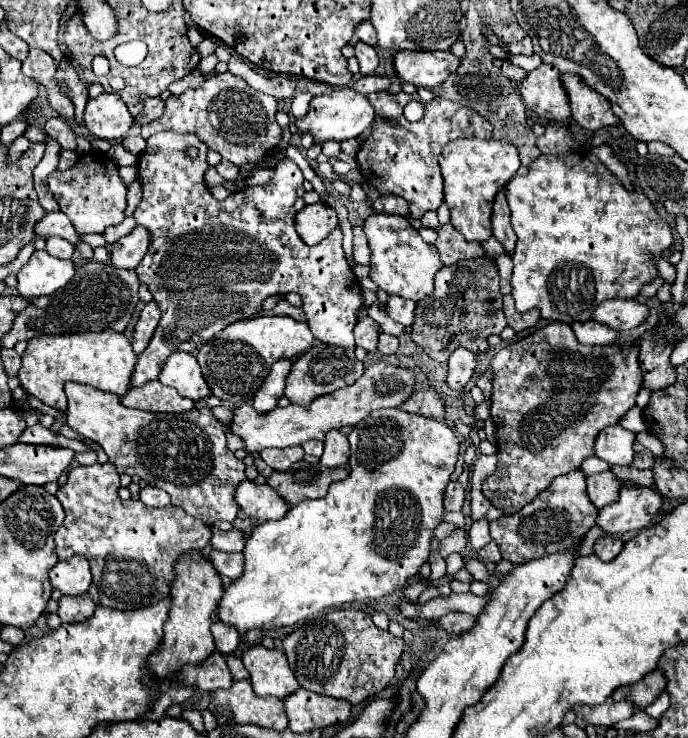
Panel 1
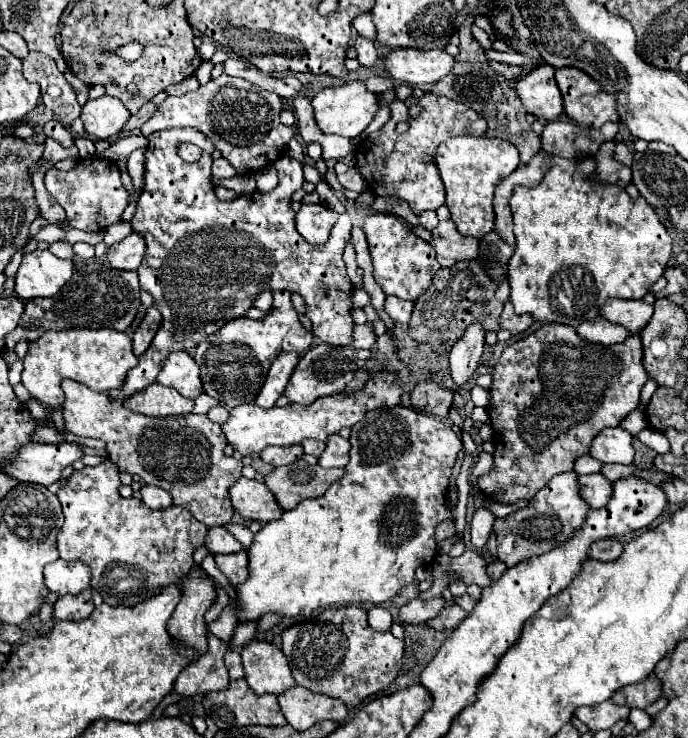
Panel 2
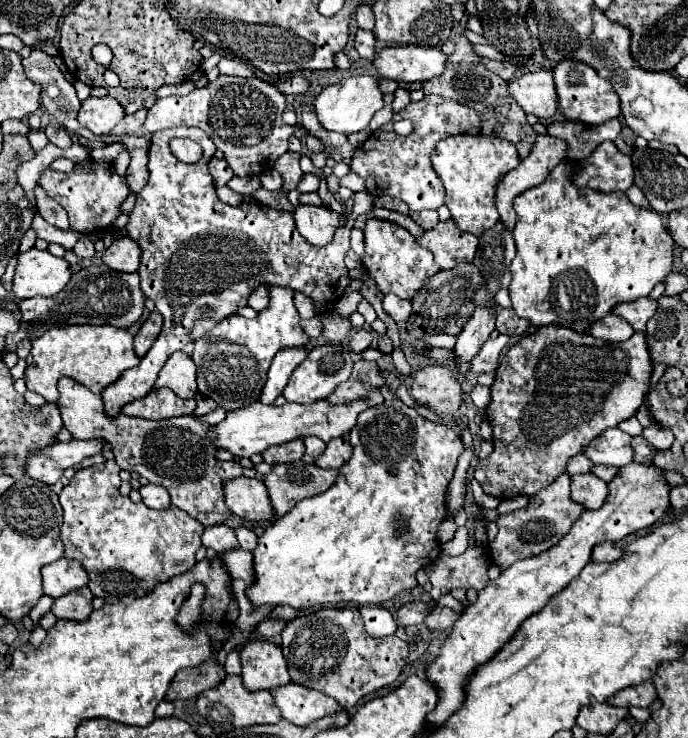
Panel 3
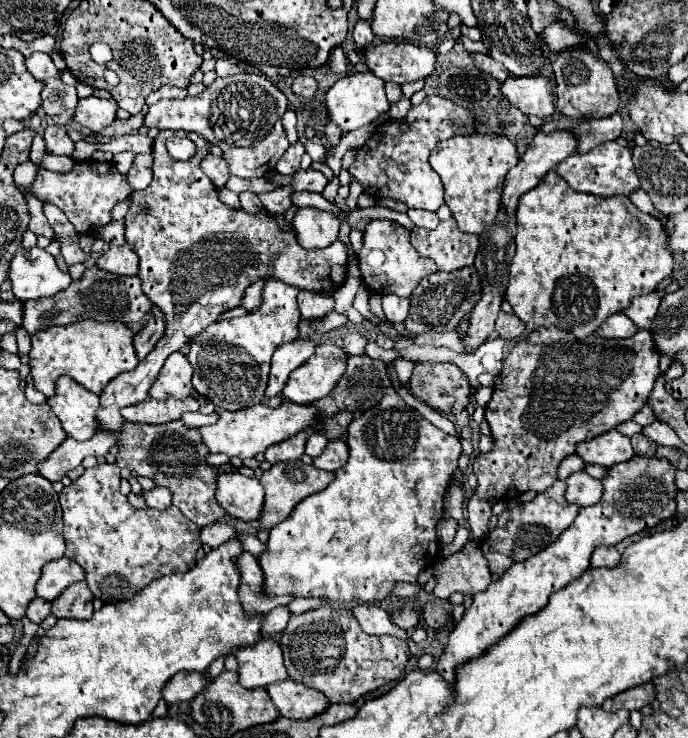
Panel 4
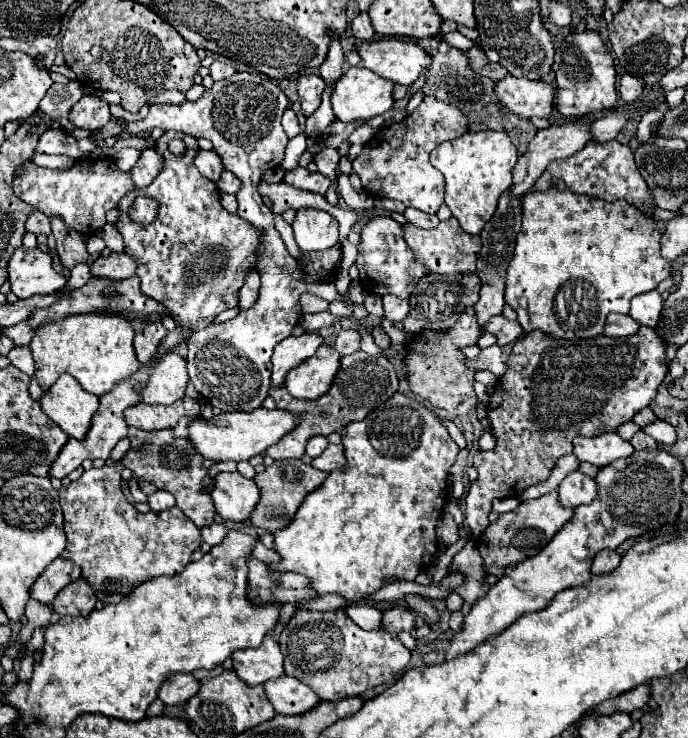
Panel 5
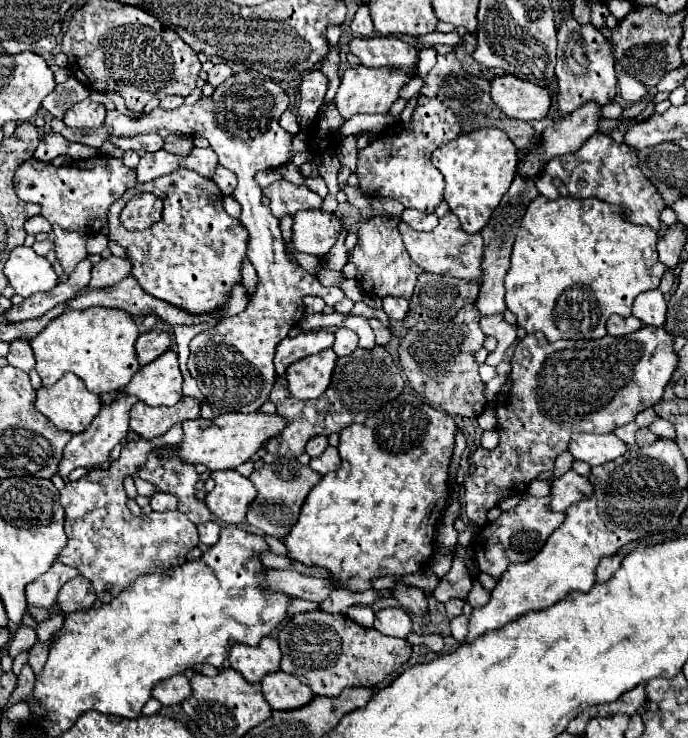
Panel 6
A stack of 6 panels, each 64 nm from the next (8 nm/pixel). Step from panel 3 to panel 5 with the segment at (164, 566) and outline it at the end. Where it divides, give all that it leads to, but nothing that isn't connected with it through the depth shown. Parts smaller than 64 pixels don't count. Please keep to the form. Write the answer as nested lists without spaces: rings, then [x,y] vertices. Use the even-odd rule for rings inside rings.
[[[116,462],[112,466],[90,468],[68,488],[60,490],[60,506],[64,512],[64,532],[68,544],[62,558],[80,564],[82,578],[94,588],[98,600],[116,602],[126,588],[136,588],[140,582],[156,576],[174,576],[192,560],[192,552],[200,548],[202,538],[198,526],[184,516],[180,508],[164,512],[140,514],[122,492],[120,472],[126,466]],[[112,582],[122,592],[110,590]]]

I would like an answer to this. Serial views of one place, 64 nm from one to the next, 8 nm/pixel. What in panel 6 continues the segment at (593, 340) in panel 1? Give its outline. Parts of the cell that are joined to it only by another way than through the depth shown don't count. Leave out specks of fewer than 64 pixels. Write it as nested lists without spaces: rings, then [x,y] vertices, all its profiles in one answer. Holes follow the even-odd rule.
[[[610,316],[608,320],[608,334],[612,336],[626,336],[632,334],[636,330],[640,330],[644,324],[640,324],[640,320],[636,320],[634,316]]]

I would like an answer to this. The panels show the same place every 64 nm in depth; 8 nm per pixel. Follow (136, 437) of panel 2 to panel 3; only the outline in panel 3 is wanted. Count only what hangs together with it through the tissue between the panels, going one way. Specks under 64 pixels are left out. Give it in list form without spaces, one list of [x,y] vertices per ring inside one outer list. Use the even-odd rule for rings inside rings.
[[[60,378],[58,392],[60,398],[56,406],[62,414],[64,428],[72,434],[72,438],[106,440],[108,444],[112,444],[116,464],[122,470],[136,472],[152,484],[162,484],[170,492],[174,506],[186,510],[188,516],[192,516],[204,526],[222,524],[230,516],[230,510],[224,504],[222,482],[240,476],[242,466],[236,462],[216,462],[216,448],[210,444],[206,436],[206,430],[210,428],[208,424],[202,424],[192,416],[168,420],[142,420],[120,414],[116,420],[112,420],[104,414],[102,398],[72,378]]]

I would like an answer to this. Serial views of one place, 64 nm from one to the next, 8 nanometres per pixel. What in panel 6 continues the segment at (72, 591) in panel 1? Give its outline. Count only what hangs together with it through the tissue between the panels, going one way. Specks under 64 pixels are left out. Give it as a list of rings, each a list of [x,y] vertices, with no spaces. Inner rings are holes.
[[[54,562],[50,566],[50,570],[44,572],[44,576],[40,576],[32,584],[28,584],[28,588],[26,588],[26,600],[28,600],[28,604],[36,606],[36,608],[50,610],[56,604],[60,588],[70,578],[74,578],[76,574],[78,574],[76,568],[64,566],[60,562]]]

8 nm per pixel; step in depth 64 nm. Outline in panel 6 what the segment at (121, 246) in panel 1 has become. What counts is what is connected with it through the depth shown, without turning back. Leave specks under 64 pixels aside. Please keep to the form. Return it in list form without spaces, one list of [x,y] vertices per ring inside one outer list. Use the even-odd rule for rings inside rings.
[[[116,256],[102,258],[92,268],[92,280],[90,280],[88,288],[92,288],[92,290],[110,288],[110,286],[118,284],[120,280],[124,280],[130,274],[130,270],[132,270],[130,260],[122,260],[122,258],[116,258]]]

